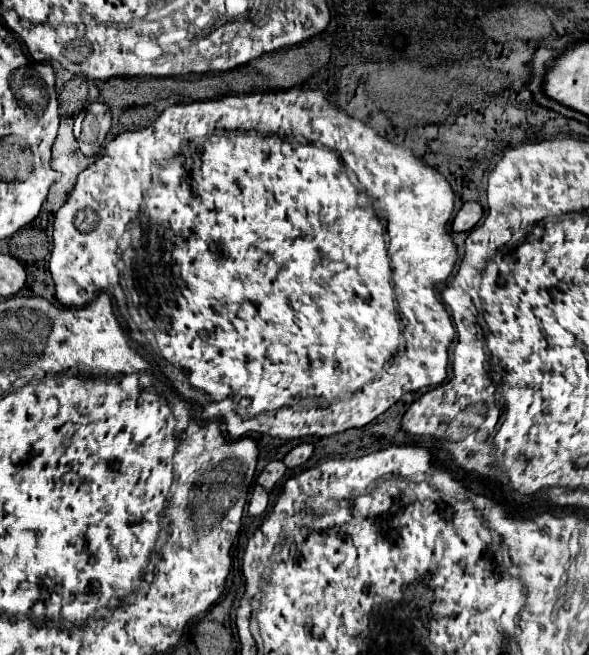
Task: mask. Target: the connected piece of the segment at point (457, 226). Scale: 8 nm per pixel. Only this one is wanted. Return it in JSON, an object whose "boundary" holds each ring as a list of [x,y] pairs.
{"boundary":[[[465,202],[463,208],[457,212],[457,216],[453,218],[453,232],[467,232],[471,228],[475,228],[475,224],[481,220],[483,216],[483,208],[477,202]]]}

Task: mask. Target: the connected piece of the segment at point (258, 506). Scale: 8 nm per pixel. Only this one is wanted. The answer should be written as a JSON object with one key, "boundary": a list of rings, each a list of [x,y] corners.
{"boundary":[[[255,486],[253,496],[251,496],[251,500],[249,500],[249,508],[247,508],[247,512],[249,512],[251,516],[259,516],[259,514],[265,512],[267,502],[269,502],[269,494],[267,494],[267,490],[265,490],[263,486]]]}

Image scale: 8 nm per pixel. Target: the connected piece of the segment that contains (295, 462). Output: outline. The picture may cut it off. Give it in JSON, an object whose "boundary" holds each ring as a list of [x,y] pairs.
{"boundary":[[[299,444],[299,446],[295,446],[285,458],[283,458],[283,464],[287,466],[287,468],[297,468],[297,466],[301,466],[301,464],[305,464],[311,456],[313,456],[313,452],[315,452],[315,446],[313,444]]]}

